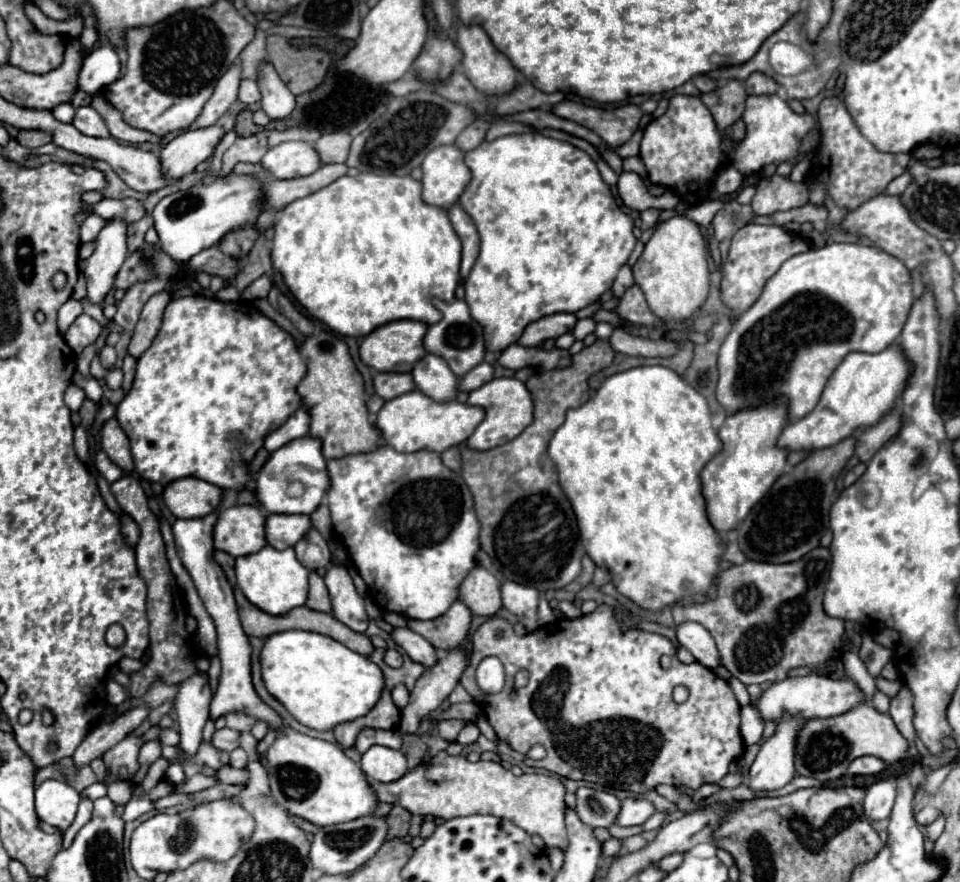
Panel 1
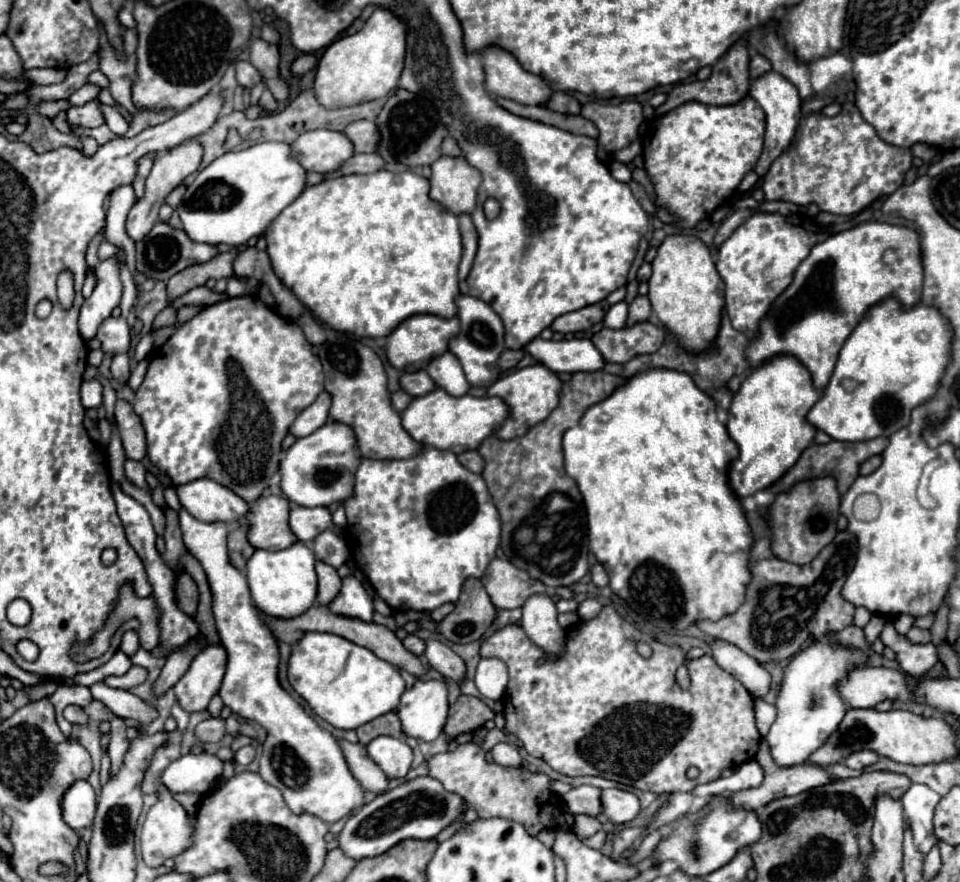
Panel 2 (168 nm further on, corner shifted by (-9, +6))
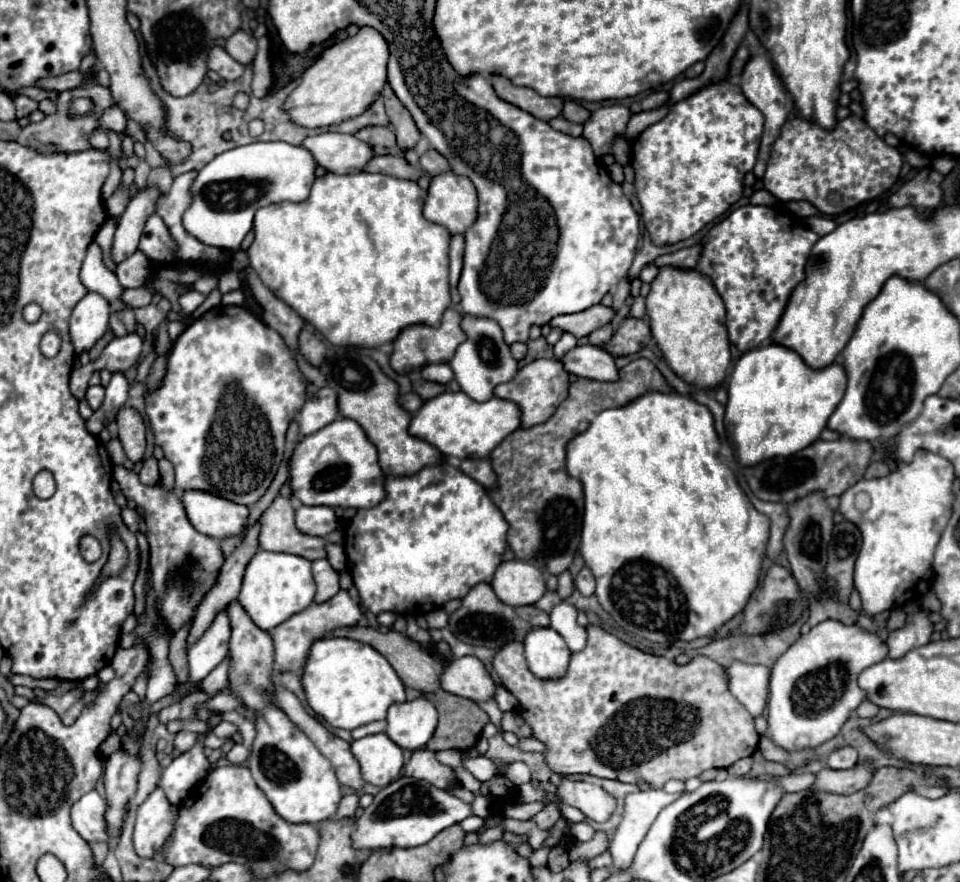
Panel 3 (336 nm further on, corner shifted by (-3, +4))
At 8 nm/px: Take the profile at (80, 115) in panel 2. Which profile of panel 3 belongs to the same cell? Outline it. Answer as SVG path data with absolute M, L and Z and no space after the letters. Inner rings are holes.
M116 105L104 109L102 115L100 115L100 127L116 131L116 133L122 133L126 129L126 115L124 115L124 111L120 107L116 107Z

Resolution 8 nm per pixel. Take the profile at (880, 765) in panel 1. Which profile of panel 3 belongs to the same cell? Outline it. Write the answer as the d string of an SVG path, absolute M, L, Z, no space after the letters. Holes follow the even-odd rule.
M842 747L828 757L830 769L852 769L858 763L858 753L852 747Z

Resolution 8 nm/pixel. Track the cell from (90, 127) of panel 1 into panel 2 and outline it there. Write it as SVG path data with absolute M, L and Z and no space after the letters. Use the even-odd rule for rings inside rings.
M86 83L80 91L72 93L72 95L68 97L68 101L70 101L70 105L84 105L84 103L96 99L100 91L102 91L102 89L100 89L98 85L94 85L94 83Z

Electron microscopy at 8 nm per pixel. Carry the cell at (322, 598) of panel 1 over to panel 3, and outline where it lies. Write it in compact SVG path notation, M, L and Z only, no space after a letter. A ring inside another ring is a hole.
M328 559L312 561L312 573L316 581L316 597L314 597L316 603L328 601L332 595L336 595L336 591L340 591L338 573L330 567Z

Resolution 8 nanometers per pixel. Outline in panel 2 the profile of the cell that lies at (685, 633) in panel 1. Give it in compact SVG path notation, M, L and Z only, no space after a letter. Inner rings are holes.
M714 641L710 645L710 655L724 671L728 671L736 681L740 681L754 699L764 697L770 691L772 677L766 667L758 665L758 661L742 653L742 649L738 649L736 645L730 645L726 641Z

